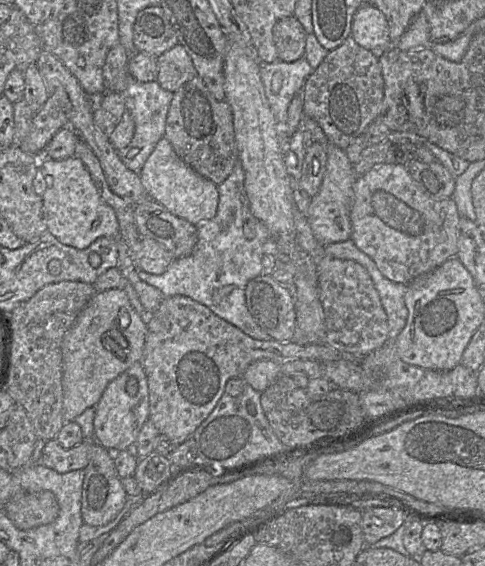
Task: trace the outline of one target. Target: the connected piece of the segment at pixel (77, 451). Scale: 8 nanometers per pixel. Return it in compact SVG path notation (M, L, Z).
M56 439L48 440L43 448L40 462L58 473L67 473L77 469L85 469L90 459L91 441L66 449Z

